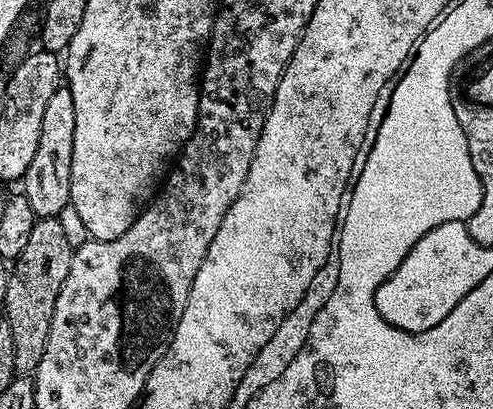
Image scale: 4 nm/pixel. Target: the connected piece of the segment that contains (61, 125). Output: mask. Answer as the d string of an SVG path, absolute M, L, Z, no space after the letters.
M66 86L54 90L42 117L42 134L38 137L38 151L30 170L22 181L22 193L29 199L30 207L38 218L57 217L70 203L70 162L74 154L74 98Z

